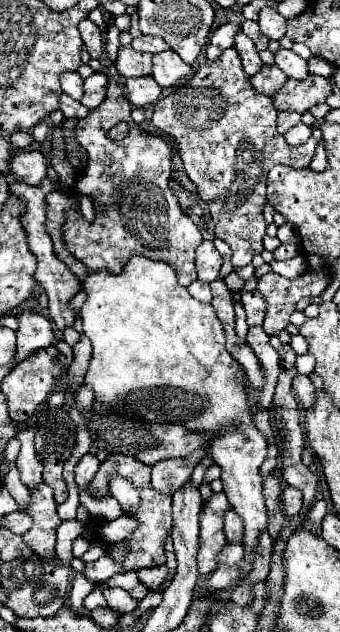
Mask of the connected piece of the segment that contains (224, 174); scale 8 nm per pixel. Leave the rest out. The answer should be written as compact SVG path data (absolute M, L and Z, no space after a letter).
M229 48L215 62L201 62L197 74L189 82L185 82L173 94L161 98L155 104L155 114L151 118L151 122L159 130L175 138L177 152L179 158L183 160L187 176L191 178L191 182L195 182L199 196L209 202L211 218L215 222L215 236L227 242L229 248L233 250L231 262L235 268L249 264L255 254L263 252L263 236L267 228L263 218L263 206L267 202L265 180L271 166L283 164L293 168L303 168L309 166L309 162L315 156L317 140L311 138L311 144L299 148L289 146L285 138L277 132L277 116L279 112L275 110L273 100L269 96L255 92L251 80L243 72L237 50Z

